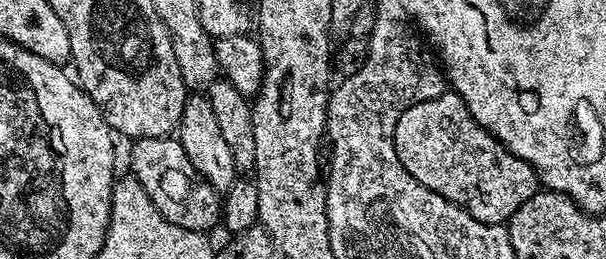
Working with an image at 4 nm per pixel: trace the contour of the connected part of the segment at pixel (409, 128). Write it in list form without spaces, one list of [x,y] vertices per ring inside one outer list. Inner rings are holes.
[[[454,89],[444,90],[442,95],[405,109],[397,121],[395,148],[401,165],[405,165],[407,172],[417,177],[417,181],[421,181],[425,189],[433,189],[438,195],[445,197],[450,203],[456,203],[482,223],[506,224],[512,213],[522,203],[532,199],[541,187],[541,179],[535,168],[497,142],[471,116],[462,95],[458,95]]]

